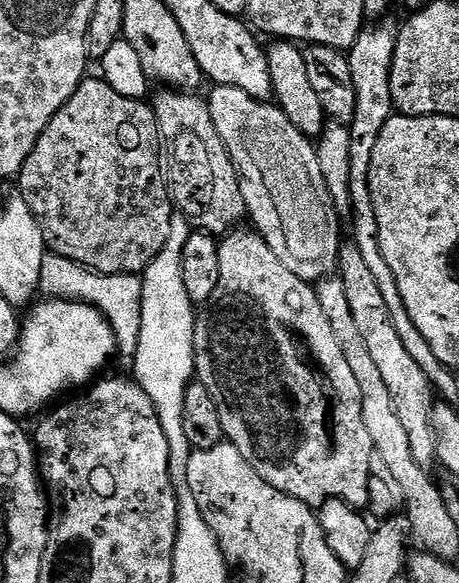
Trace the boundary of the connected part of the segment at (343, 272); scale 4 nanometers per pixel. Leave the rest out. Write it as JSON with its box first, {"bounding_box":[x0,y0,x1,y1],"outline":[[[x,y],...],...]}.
{"bounding_box":[337,240,437,471],"outline":[[[346,240],[338,248],[337,273],[344,284],[344,293],[348,295],[348,305],[352,311],[352,317],[356,320],[358,331],[361,333],[364,344],[368,347],[368,353],[372,356],[373,363],[388,387],[388,396],[392,396],[392,404],[396,408],[396,416],[400,416],[402,427],[408,435],[408,445],[412,447],[412,456],[420,468],[429,471],[437,463],[436,438],[432,436],[430,420],[432,408],[436,401],[436,391],[430,385],[423,369],[412,360],[407,353],[395,325],[392,324],[388,307],[384,304],[383,295],[379,291],[375,279],[371,275],[360,249],[352,240]]]}

